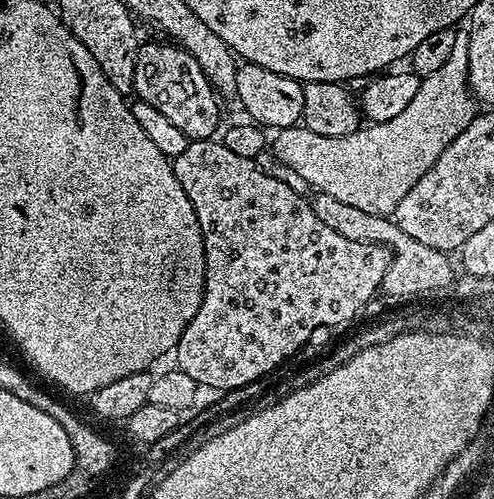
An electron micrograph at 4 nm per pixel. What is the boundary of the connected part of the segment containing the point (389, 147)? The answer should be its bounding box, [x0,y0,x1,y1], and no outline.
[273,39,477,216]

